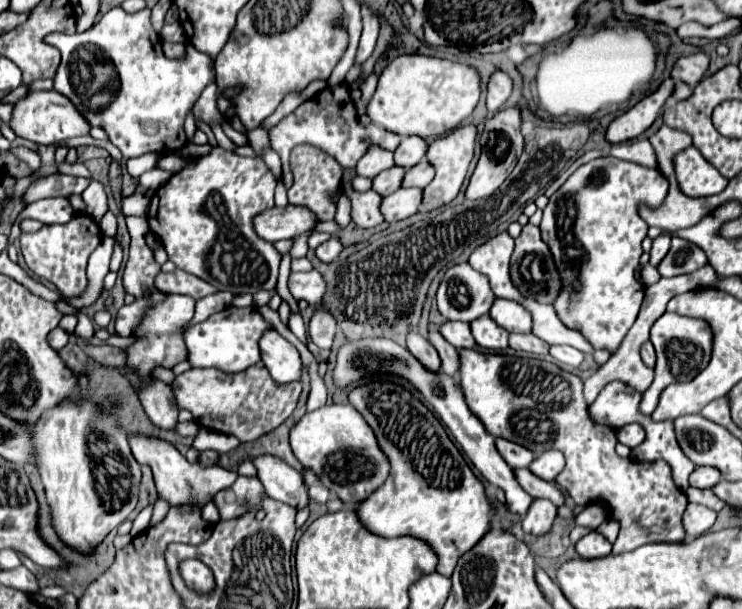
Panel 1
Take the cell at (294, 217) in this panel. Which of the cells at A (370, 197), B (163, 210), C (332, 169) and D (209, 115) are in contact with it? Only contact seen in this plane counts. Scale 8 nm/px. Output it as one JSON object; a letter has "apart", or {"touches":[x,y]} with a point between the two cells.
{"A":"apart","B":{"touches":[253,227]},"C":{"touches":[305,208]},"D":"apart"}

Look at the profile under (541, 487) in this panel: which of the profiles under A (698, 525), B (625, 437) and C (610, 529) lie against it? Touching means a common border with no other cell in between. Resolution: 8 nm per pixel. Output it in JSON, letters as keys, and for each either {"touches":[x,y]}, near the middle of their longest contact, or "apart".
{"A":"apart","B":"apart","C":"apart"}

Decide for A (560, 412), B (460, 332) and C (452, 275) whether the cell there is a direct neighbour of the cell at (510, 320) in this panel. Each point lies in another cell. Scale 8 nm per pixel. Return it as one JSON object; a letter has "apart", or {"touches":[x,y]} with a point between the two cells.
{"A":"apart","B":"apart","C":{"touches":[491,305]}}

